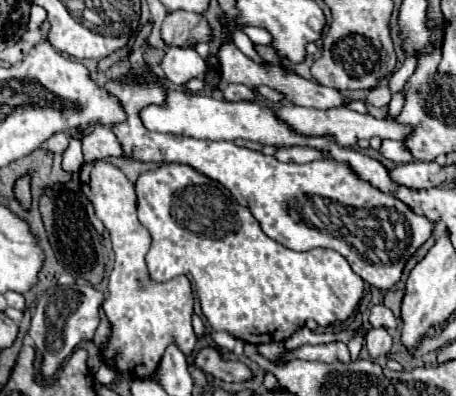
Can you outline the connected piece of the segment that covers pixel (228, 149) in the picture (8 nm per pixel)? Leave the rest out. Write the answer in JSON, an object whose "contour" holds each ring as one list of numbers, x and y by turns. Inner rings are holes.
{"contour":[[146,63,142,67,132,67,124,79,102,85,108,93,118,97,126,113,126,121,112,125,112,131,122,145,124,159,158,165,190,165,208,179,222,183,240,205,248,207,270,239,294,251,308,251,316,247,334,249,346,257,356,275,378,289,390,289,394,283,398,283,408,257,430,237,434,225,426,217,414,215,402,201,396,201,366,181,360,181,352,169,348,169,348,165,340,165,330,159,310,161,304,165,280,163,274,157,262,155,260,151,238,147,232,141,204,141,184,135,148,131,140,119,140,109,148,105,164,107,166,87,162,85,160,77,146,79,144,75,150,75,150,67],[312,195,320,195,322,199,320,231,292,231,296,223,302,223,302,209],[360,209,376,209,376,225,364,225,364,221,358,219],[386,215,392,217,392,227,386,225]]}

